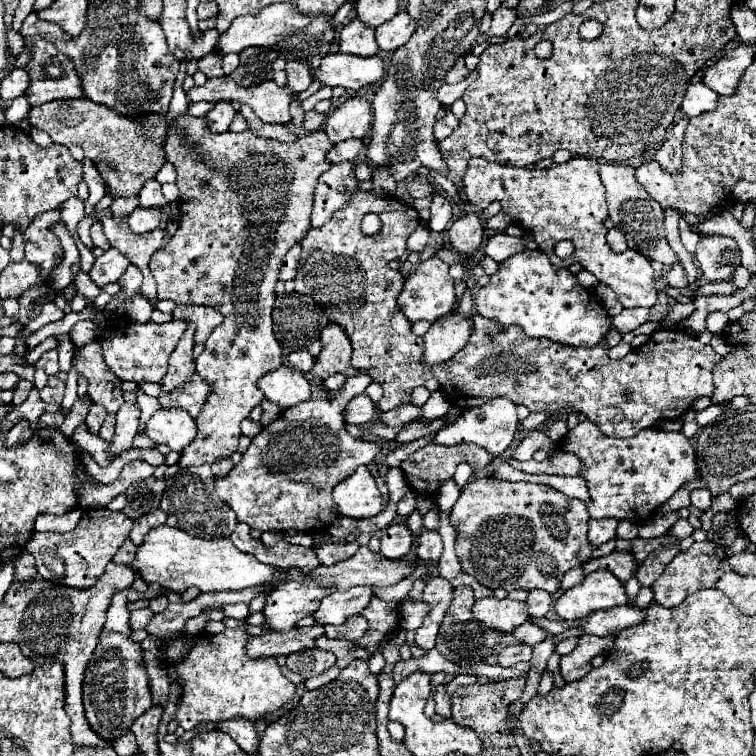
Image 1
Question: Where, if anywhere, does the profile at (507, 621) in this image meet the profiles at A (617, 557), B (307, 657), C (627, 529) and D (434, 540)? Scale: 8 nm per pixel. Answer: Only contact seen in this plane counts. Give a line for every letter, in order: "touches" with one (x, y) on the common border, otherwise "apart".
A: apart
B: apart
C: apart
D: apart

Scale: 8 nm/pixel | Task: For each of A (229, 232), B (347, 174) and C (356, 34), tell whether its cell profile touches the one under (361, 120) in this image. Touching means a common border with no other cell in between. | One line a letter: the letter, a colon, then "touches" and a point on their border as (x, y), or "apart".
A: touches (327, 136)
B: apart
C: apart

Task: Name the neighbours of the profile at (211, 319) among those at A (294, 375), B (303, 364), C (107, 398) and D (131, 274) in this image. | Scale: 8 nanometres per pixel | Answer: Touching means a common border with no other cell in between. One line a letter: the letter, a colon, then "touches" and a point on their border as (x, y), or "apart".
A: apart
B: apart
C: apart
D: apart

